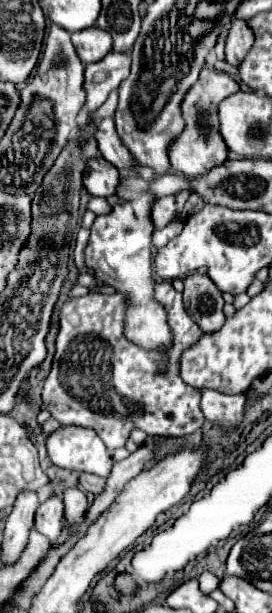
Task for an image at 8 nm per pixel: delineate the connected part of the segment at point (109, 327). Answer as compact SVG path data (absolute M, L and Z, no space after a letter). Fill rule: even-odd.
M156 281L154 299L166 309L168 325L172 331L172 347L166 353L168 367L160 371L162 353L148 351L126 337L126 309L130 299L124 293L88 293L78 299L70 299L60 313L60 333L56 337L56 357L52 363L52 371L44 381L42 401L44 409L60 423L76 423L84 427L92 427L104 445L112 451L116 447L124 447L130 433L134 429L144 431L146 435L170 435L184 437L202 427L204 415L200 411L200 391L190 387L180 377L180 357L184 349L192 347L200 337L200 327L186 315L182 293L174 291L168 281Z

